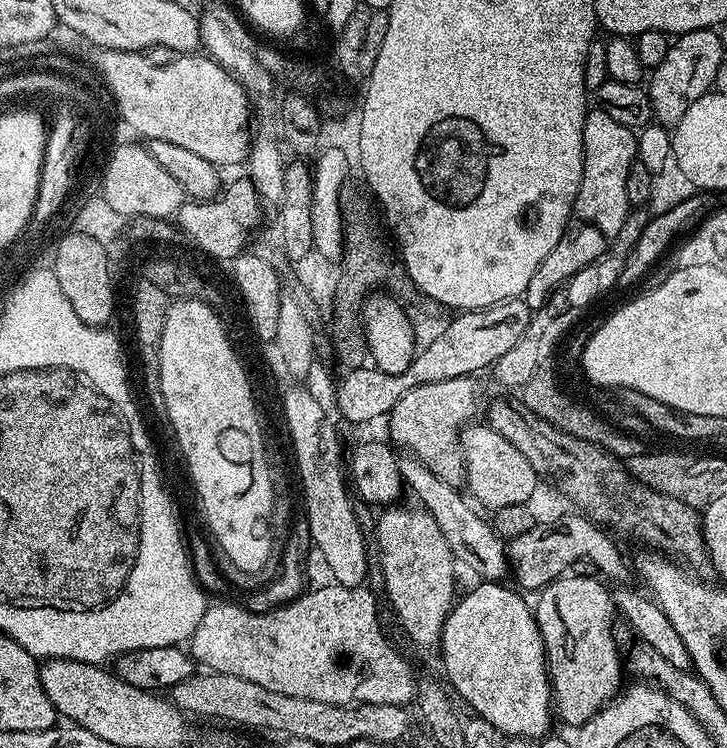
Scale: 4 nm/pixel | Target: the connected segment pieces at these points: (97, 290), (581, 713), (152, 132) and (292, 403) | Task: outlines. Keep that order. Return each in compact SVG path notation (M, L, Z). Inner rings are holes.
M69 230L60 241L55 241L57 257L50 262L52 273L58 278L58 286L62 286L62 294L66 294L66 302L74 306L74 314L82 318L82 322L93 326L104 326L116 312L116 288L114 277L109 271L107 252L96 241L77 230Z
M565 574L539 589L537 596L540 597L534 600L536 625L544 643L544 655L548 658L548 678L552 682L554 712L572 730L576 730L600 711L622 688L622 652L621 649L616 649L616 636L612 633L612 619L617 619L618 616L612 602L612 592L603 579Z
M113 48L97 51L95 71L102 77L103 85L111 85L114 94L111 99L118 109L119 119L125 120L145 141L161 140L174 142L174 146L182 146L193 154L206 158L206 162L217 166L223 164L240 164L247 161L252 147L254 132L248 129L252 120L252 108L248 91L240 85L240 81L227 72L221 64L217 64L207 54L180 54L168 66L154 66L144 54L139 52L123 52Z
M292 388L288 393L283 393L283 423L288 424L288 434L292 442L292 448L296 456L296 468L298 476L302 482L302 494L304 496L304 506L306 513L304 519L310 526L313 545L324 558L332 576L331 579L344 588L361 587L369 577L370 564L368 564L368 554L366 552L365 529L357 520L354 502L352 499L344 471L342 454L340 452L340 440L336 434L336 428L324 417L324 408L316 401L316 396L312 392L307 392L304 388Z

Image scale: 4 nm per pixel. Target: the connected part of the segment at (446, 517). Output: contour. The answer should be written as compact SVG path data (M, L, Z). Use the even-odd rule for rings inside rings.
M402 452L396 457L398 462L398 470L401 478L403 478L405 485L418 496L417 500L421 507L427 511L434 518L434 522L438 524L438 528L442 530L443 538L451 548L453 557L461 564L466 564L472 568L476 573L480 574L480 578L488 582L496 582L507 577L510 570L510 561L507 556L507 547L503 541L493 530L491 523L484 517L484 519L476 512L478 511L473 505L468 506L460 494L462 493L457 487L446 484L438 475L434 474L432 470L427 468L427 464L420 461L412 453Z

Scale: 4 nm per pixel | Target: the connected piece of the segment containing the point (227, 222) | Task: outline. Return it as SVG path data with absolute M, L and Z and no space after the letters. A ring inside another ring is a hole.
M243 178L244 180L236 180L232 184L232 189L226 192L224 196L226 203L221 204L217 199L202 200L199 202L185 202L175 214L174 220L184 235L197 245L198 248L204 251L205 255L213 261L225 260L231 262L245 251L244 243L248 240L248 235L252 232L252 227L260 220L260 207L262 201L259 194L256 192L256 187L252 185L251 179Z

